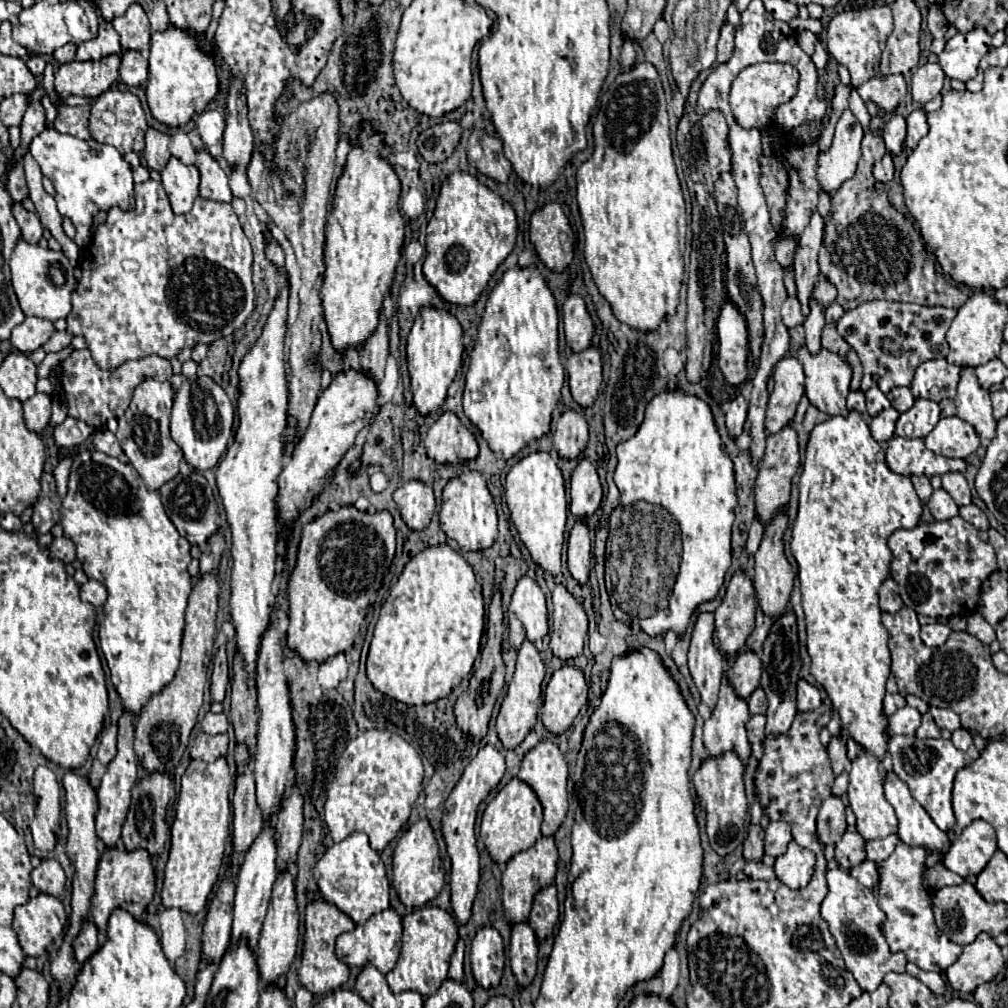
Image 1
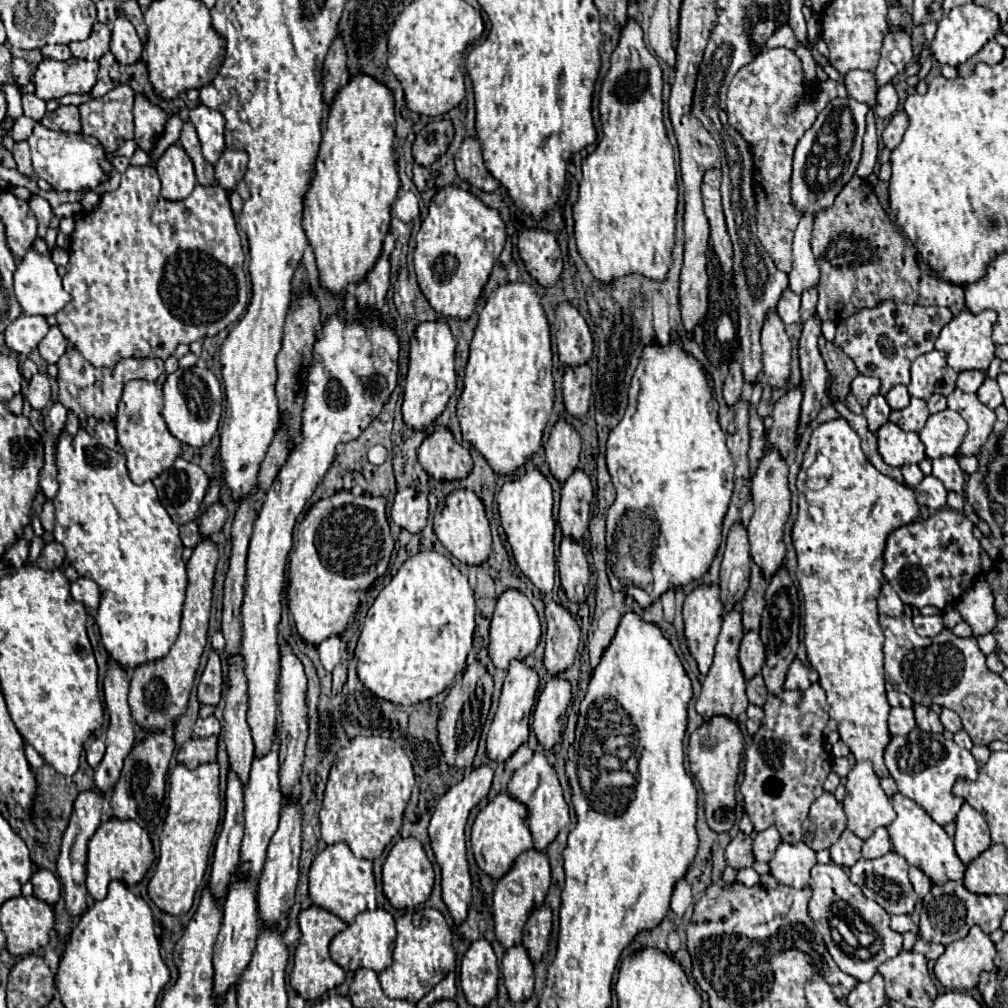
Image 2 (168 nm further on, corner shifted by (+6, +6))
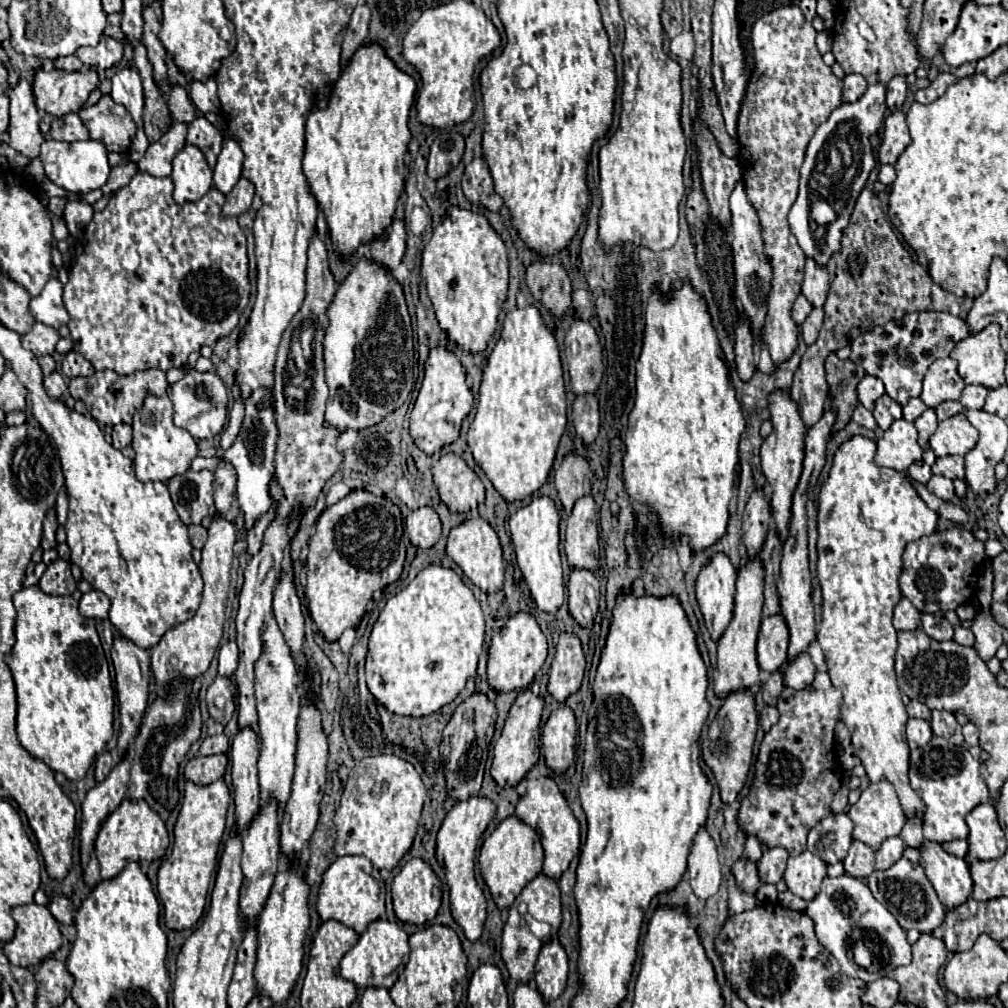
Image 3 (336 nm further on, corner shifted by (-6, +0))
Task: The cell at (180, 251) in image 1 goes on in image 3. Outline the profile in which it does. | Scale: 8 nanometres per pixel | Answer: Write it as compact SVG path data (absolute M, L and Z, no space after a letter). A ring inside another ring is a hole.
M138 171L132 181L122 187L106 205L104 211L94 213L94 219L84 229L82 239L76 243L76 259L70 267L70 281L64 285L64 305L70 313L68 329L70 337L74 341L74 351L84 355L94 369L112 369L118 375L130 375L134 371L158 367L162 371L168 371L172 367L182 367L188 361L188 355L192 351L200 351L204 345L214 345L220 337L226 337L232 333L232 329L238 325L242 313L248 307L250 301L250 279L248 279L248 255L246 255L246 235L238 225L236 217L224 217L222 215L224 205L224 193L220 193L216 187L212 187L202 199L194 203L178 205L172 199L172 179L170 177L154 177L150 173ZM128 253L128 271L122 267L122 259Z

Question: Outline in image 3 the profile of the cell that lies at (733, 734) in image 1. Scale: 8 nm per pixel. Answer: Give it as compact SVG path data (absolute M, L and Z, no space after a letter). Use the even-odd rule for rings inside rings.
M760 557L748 561L738 571L736 581L736 597L734 597L734 617L718 641L718 677L714 681L716 697L726 697L740 689L754 689L760 685L760 669L756 663L756 637L760 629L760 615L764 603L764 569Z

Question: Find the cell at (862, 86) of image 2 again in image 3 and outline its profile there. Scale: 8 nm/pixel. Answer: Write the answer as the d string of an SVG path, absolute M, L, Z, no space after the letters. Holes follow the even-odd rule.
M846 75L844 77L844 99L854 103L868 89L868 81L862 75Z

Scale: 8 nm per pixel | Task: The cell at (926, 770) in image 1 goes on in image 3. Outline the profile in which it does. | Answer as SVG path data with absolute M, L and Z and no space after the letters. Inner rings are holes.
M934 735L930 743L910 753L908 779L912 789L920 795L924 803L924 837L932 841L944 843L952 839L964 839L968 835L968 825L964 817L976 805L990 801L988 787L980 775L980 761L974 759L966 747L952 745L944 737Z

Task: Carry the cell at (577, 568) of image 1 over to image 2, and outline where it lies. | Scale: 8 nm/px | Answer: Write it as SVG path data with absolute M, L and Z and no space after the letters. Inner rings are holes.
M568 537L560 545L558 573L560 573L560 583L566 597L570 601L580 601L576 599L576 587L584 585L584 591L586 591L588 581L590 581L590 567L588 567L582 547Z

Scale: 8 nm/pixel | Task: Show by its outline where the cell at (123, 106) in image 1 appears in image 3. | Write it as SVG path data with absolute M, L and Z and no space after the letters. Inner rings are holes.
M102 95L96 105L78 111L78 115L88 127L90 139L102 141L108 151L128 153L138 127L124 105L114 103L110 95Z

